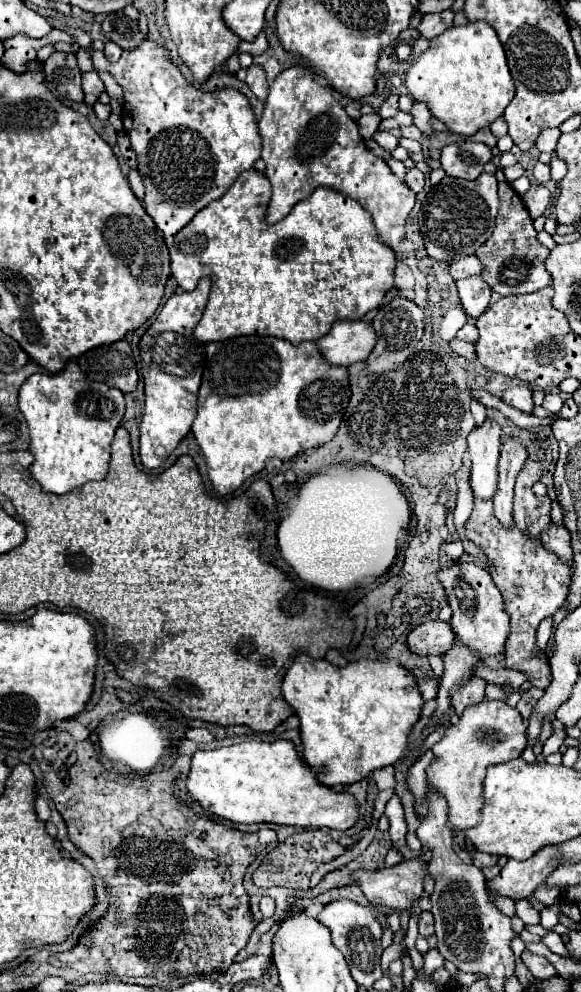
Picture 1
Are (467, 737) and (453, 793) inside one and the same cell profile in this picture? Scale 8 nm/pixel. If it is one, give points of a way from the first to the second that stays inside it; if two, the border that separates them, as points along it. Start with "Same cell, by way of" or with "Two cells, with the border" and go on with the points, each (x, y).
Same cell, by way of (453, 784)

